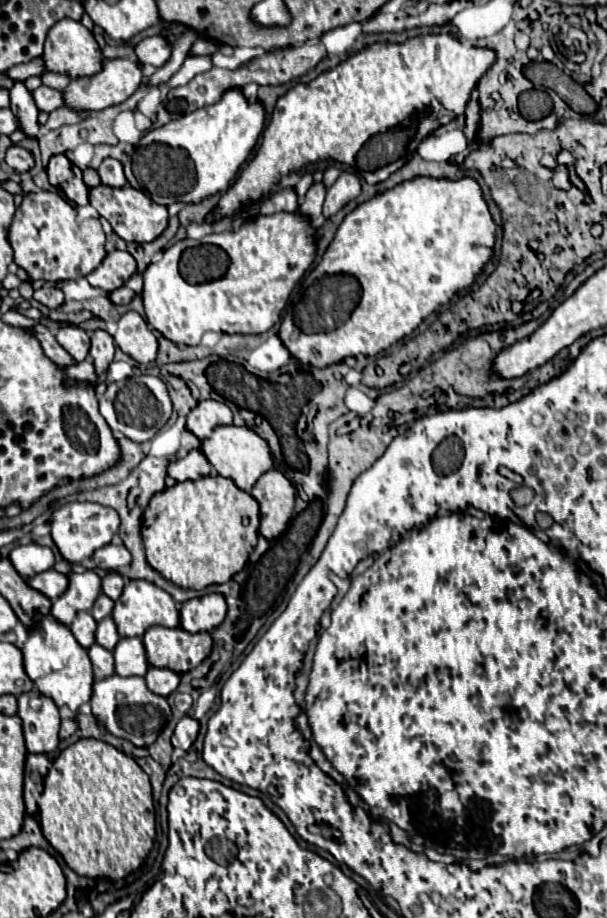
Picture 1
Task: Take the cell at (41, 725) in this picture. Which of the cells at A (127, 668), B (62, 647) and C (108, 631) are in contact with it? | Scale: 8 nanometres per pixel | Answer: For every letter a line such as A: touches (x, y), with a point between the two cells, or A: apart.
A: apart
B: touches (48, 697)
C: apart

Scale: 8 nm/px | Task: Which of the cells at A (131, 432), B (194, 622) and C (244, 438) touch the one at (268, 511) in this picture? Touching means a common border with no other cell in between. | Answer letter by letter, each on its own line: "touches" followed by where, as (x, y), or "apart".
A: apart
B: apart
C: touches (259, 478)

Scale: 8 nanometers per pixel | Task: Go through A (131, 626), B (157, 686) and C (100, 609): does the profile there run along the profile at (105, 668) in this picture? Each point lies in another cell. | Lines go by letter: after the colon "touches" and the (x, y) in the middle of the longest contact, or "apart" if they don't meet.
A: apart
B: apart
C: apart

